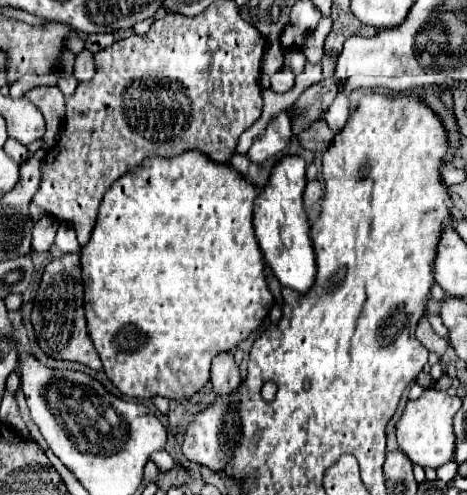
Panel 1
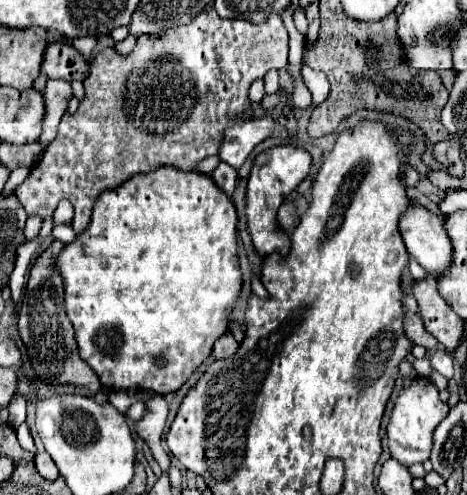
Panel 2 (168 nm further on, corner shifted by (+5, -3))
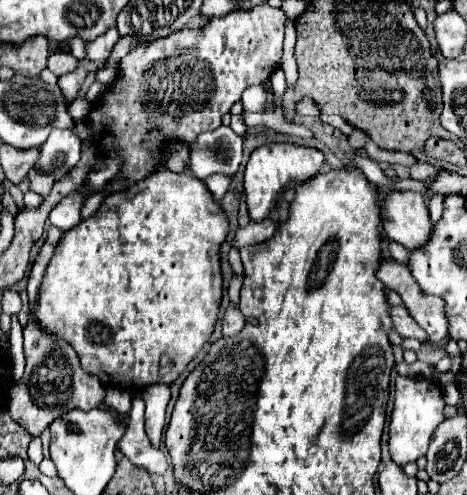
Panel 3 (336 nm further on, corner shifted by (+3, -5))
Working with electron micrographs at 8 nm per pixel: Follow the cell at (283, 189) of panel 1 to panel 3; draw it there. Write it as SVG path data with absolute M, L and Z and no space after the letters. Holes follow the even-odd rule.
M268 144L268 146L256 148L246 164L246 174L244 174L244 190L246 190L246 202L248 202L248 212L250 212L252 222L262 222L268 216L278 192L286 184L290 182L298 184L298 182L304 182L306 178L316 176L322 164L324 164L322 152L310 146Z

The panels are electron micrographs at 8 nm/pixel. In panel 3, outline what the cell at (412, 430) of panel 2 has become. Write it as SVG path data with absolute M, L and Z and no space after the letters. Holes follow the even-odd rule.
M402 376L396 378L396 400L394 400L394 412L390 420L390 456L398 466L404 466L408 462L416 462L420 456L426 456L428 440L438 428L438 424L444 420L444 398L442 390L434 380L406 380Z

